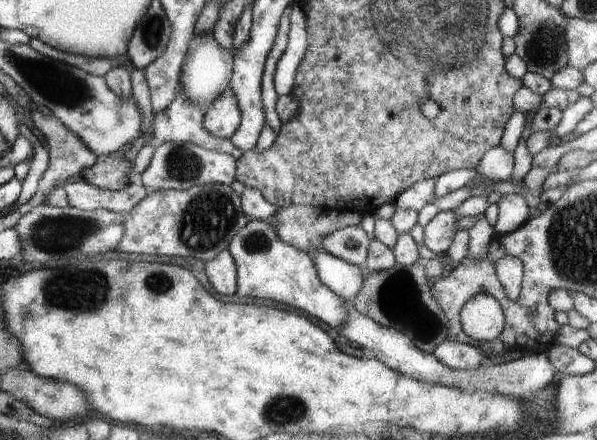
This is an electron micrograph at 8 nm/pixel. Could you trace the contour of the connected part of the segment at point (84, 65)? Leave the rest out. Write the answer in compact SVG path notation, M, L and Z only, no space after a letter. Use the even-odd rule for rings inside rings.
M30 39L27 43L34 51L41 53L50 60L61 61L62 64L77 67L80 71L85 71L88 75L104 77L110 69L116 66L131 67L128 56L120 57L86 57L52 49L49 45L44 45L42 41Z

